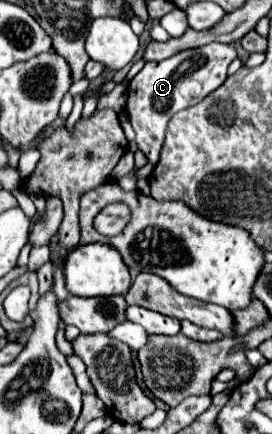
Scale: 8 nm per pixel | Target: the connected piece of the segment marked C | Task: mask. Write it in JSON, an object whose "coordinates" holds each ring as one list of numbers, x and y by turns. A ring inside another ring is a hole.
{"coordinates":[[209,43,197,49,181,51,163,61,145,63,145,67,135,75,135,79,131,79,127,87,127,115,131,117,133,129,137,133,139,149,147,155,149,163,155,165,159,161,159,151,171,117,177,111,199,103,211,91,221,87,227,79,227,67,235,57,237,51,233,45]]}

